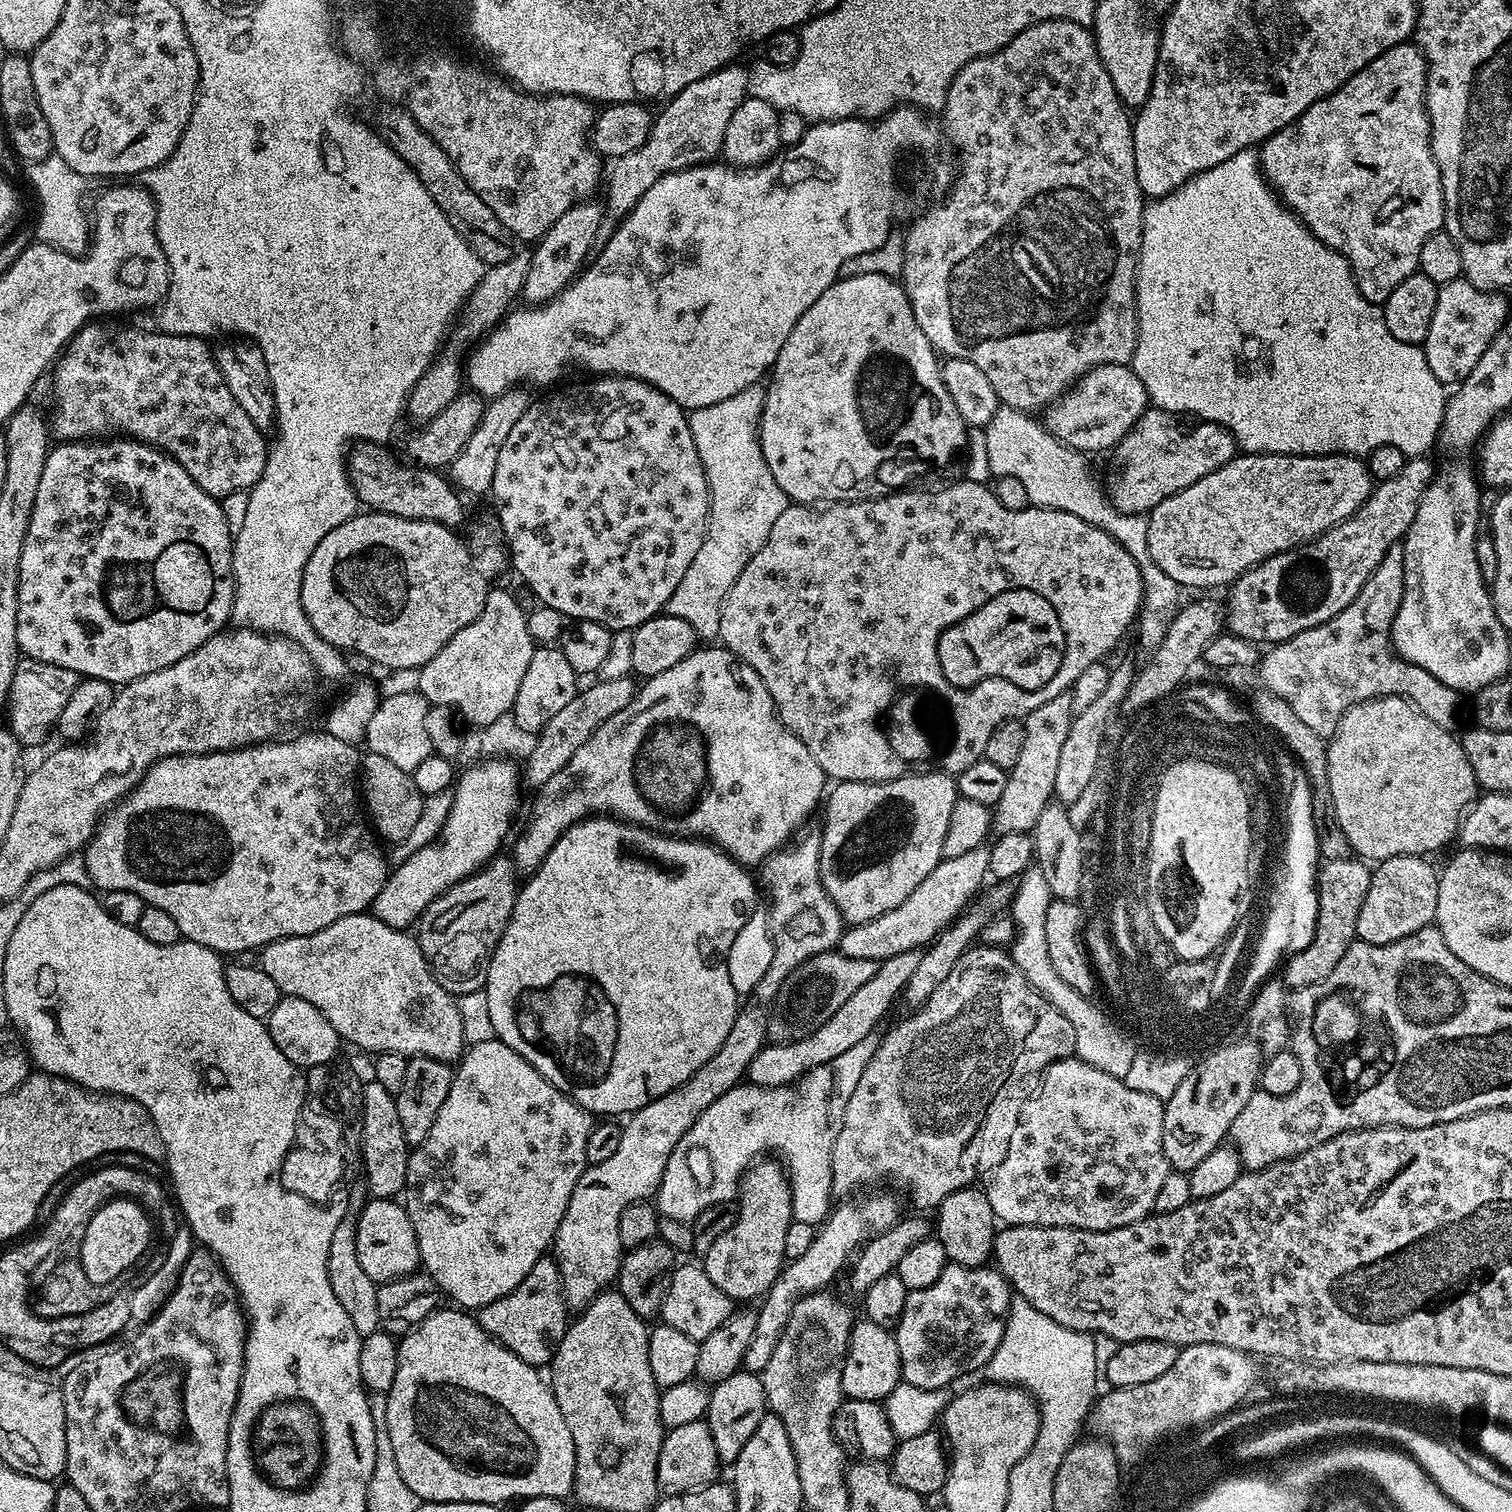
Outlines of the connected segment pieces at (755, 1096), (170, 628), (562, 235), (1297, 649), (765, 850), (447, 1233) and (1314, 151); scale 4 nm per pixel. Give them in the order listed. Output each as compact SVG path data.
M877 1031L871 1032L862 1038L862 1042L850 1046L850 1050L838 1054L838 1058L822 1062L822 1066L810 1070L791 1086L763 1088L757 1084L741 1082L726 1090L726 1094L722 1094L714 1102L710 1102L710 1106L706 1106L706 1110L702 1110L702 1114L688 1127L678 1146L674 1146L666 1162L666 1170L654 1197L659 1215L689 1222L695 1220L698 1214L702 1214L702 1210L731 1201L737 1195L738 1181L753 1161L765 1154L775 1154L786 1169L788 1183L792 1186L793 1220L810 1222L817 1226L823 1224L834 1204L832 1151L838 1138L838 1130L842 1130L842 1122L846 1118L846 1102L850 1102L850 1094L858 1090L862 1070L866 1070L870 1058L874 1058L881 1039Z
M100 438L95 442L60 442L57 445L57 448L55 445L49 451L44 463L42 482L38 482L38 498L34 498L34 510L30 514L30 526L26 530L26 538L24 539L22 562L18 566L18 632L16 637L18 638L20 652L27 659L65 668L75 672L77 677L80 678L104 680L107 684L113 686L123 686L129 684L132 680L142 678L146 674L162 670L166 666L174 666L174 662L186 658L191 652L198 650L198 646L202 646L211 636L221 631L229 623L231 617L232 603L236 597L236 583L232 580L232 541L234 539L234 532L231 527L228 529L228 516L224 513L223 506L220 505L223 503L217 497L206 494L206 490L202 490L202 486L198 486L194 482L194 478L190 478L190 474L186 474L186 470L182 470L182 466L175 458L161 452L159 448L153 448L151 444L143 444L141 440L133 440L131 438Z
M589 198L570 206L570 210L566 210L566 214L562 214L562 218L558 218L558 222L550 226L550 230L546 230L546 234L540 237L531 251L532 261L528 267L522 293L523 299L528 299L525 301L529 305L535 306L543 304L546 300L552 300L564 287L571 284L581 269L585 267L593 251L592 243L595 242L596 235L600 232L600 226L604 220L606 221L605 205L595 204L594 201L595 199Z
M1392 544L1386 550L1386 558L1378 562L1374 574L1370 574L1366 586L1358 590L1346 610L1334 614L1322 626L1302 630L1294 638L1271 645L1263 653L1258 665L1263 687L1282 698L1314 734L1325 738L1336 735L1336 727L1346 710L1379 696L1401 696L1422 710L1430 722L1455 729L1460 720L1458 693L1434 678L1430 670L1422 670L1422 666L1414 666L1397 656L1392 647L1392 623L1403 593L1404 546Z
M700 646L691 652L686 658L682 658L682 662L678 662L678 666L670 666L670 670L662 670L662 674L657 676L649 676L639 685L636 696L628 706L623 707L622 710L618 710L618 714L614 714L614 718L606 718L606 722L602 722L602 726L598 726L598 730L594 730L594 734L590 734L590 738L586 738L586 746L582 746L578 749L578 754L574 754L574 758L570 758L570 762L566 766L562 766L562 770L558 770L558 774L554 774L554 778L550 778L550 782L546 782L542 787L535 789L534 796L536 801L532 804L532 813L528 816L528 825L524 828L524 833L516 840L516 845L510 849L510 855L512 863L516 865L516 871L520 874L531 874L538 870L538 866L542 866L542 862L546 858L546 854L550 854L550 850L554 846L554 842L558 842L558 838L562 838L562 834L566 834L566 830L570 830L570 826L574 826L580 820L587 820L593 814L607 814L613 818L619 818L621 820L627 820L629 824L641 824L643 828L650 828L654 832L661 834L667 834L669 836L683 836L685 838L703 838L716 845L717 848L721 848L723 852L728 853L738 863L745 866L763 865L764 861L768 857L773 856L779 848L784 847L789 843L805 827L804 824L808 820L808 815L812 811L819 809L822 804L822 797L825 795L826 777L822 766L818 766L818 762L814 762L814 754L810 754L810 750L806 750L806 746L799 740L799 738L788 729L784 723L781 722L780 717L776 715L776 707L774 702L770 698L770 690L766 690L766 686L762 682L762 678L758 678L758 674L753 670L749 664L745 664L743 660L739 660L734 653L729 652L727 648L723 646Z
M495 1038L486 1042L471 1045L460 1057L454 1068L450 1094L446 1094L446 1102L442 1102L442 1110L438 1110L438 1118L434 1118L434 1126L430 1126L430 1134L421 1144L411 1149L406 1170L406 1182L402 1193L402 1203L410 1222L414 1226L414 1234L418 1238L420 1263L423 1271L432 1277L437 1288L445 1297L448 1296L453 1305L464 1310L479 1310L490 1302L510 1294L534 1270L534 1262L549 1251L556 1239L556 1231L566 1214L566 1206L570 1206L570 1194L574 1194L575 1179L578 1175L576 1164L586 1161L586 1138L590 1138L590 1130L594 1123L593 1113L588 1112L581 1104L569 1098L567 1092L559 1092L547 1078L538 1074L526 1058L522 1058L510 1046L506 1046Z
M1405 42L1394 46L1390 50L1378 54L1378 58L1374 58L1374 62L1370 62L1362 70L1358 70L1358 74L1351 76L1337 92L1331 92L1326 98L1314 102L1314 106L1307 108L1294 123L1287 124L1282 130L1278 130L1258 148L1260 168L1264 171L1264 177L1272 185L1272 191L1327 248L1342 253L1352 268L1358 290L1370 303L1381 306L1387 302L1390 294L1394 294L1398 285L1406 282L1406 278L1410 278L1419 269L1422 242L1426 242L1426 238L1430 238L1430 234L1441 231L1444 226L1442 182L1440 181L1438 162L1434 162L1434 154L1432 153L1432 139L1430 138L1432 127L1428 121L1428 111L1424 108L1427 77L1428 64L1424 61L1424 55L1420 53L1420 49L1416 47L1415 43Z

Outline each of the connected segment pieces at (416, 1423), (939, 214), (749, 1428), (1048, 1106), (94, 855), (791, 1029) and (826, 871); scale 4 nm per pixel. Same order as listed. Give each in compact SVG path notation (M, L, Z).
M456 1306L441 1307L431 1312L416 1328L409 1328L399 1337L397 1343L397 1370L393 1385L386 1393L386 1414L383 1431L390 1438L390 1446L394 1449L394 1462L398 1462L398 1470L402 1479L421 1501L434 1504L494 1504L503 1506L507 1500L519 1501L529 1496L567 1497L573 1491L576 1482L576 1455L574 1454L574 1438L570 1438L570 1426L566 1426L566 1418L562 1418L562 1410L558 1410L558 1402L554 1398L551 1387L539 1376L533 1365L522 1362L518 1354L506 1350L493 1336L482 1330L479 1319Z
M1043 20L1038 22L1034 26L1022 30L1022 34L1018 34L1010 42L1006 42L1006 46L1002 46L996 52L991 52L989 56L974 58L970 62L966 62L966 66L962 66L962 70L958 70L958 74L950 82L948 93L944 99L942 115L944 115L944 120L942 119L943 135L951 147L953 144L960 151L960 177L957 180L955 177L954 183L947 193L949 196L937 208L930 209L931 207L929 207L927 210L921 211L907 225L909 228L904 236L904 270L902 273L904 293L908 295L908 301L914 310L914 318L918 318L918 326L922 326L922 334L926 334L926 338L932 343L932 347L936 349L937 353L948 358L962 358L966 362L974 362L974 366L978 366L978 370L982 370L982 374L986 374L990 386L994 386L994 394L1000 399L1001 405L1014 407L1024 413L1036 414L1047 408L1059 396L1063 396L1081 376L1086 375L1089 368L1097 368L1103 364L1128 364L1136 349L1138 342L1136 266L1140 258L1146 197L1138 186L1138 170L1134 166L1134 134L1132 133L1134 120L1129 109L1118 98L1118 94L1114 90L1114 82L1110 82L1110 74L1106 74L1106 66L1102 66L1102 58L1098 54L1091 31L1085 25L1075 24L1069 20Z
M741 1370L730 1374L730 1378L718 1381L709 1391L706 1423L721 1465L731 1466L738 1454L742 1454L742 1446L746 1446L746 1442L750 1442L750 1434L758 1430L758 1422L762 1422L767 1408L763 1379L755 1372Z
M1069 1058L1054 1061L1042 1074L1038 1087L1024 1102L1025 1104L1020 1108L1020 1113L1016 1116L1016 1125L1012 1128L1012 1137L1008 1140L1008 1149L1003 1149L1002 1159L991 1168L987 1173L988 1181L983 1181L982 1184L986 1198L990 1202L990 1210L1001 1225L1066 1226L1067 1228L1105 1232L1106 1230L1114 1230L1118 1226L1138 1222L1143 1216L1153 1215L1158 1190L1161 1189L1162 1182L1166 1181L1170 1171L1162 1144L1163 1100L1143 1093L1141 1090L1131 1089L1123 1079L1111 1077L1110 1074L1104 1073L1080 1059Z
M326 730L295 736L277 738L266 744L249 744L247 748L232 748L228 752L201 752L199 756L168 756L164 760L157 760L139 784L96 825L95 834L82 852L89 881L97 884L101 893L134 890L134 894L141 896L147 907L166 910L166 914L178 922L183 939L193 940L195 944L221 954L248 952L251 948L259 950L275 940L285 940L287 936L309 936L338 922L338 918L371 909L382 886L388 881L390 864L386 852L376 845L377 837L369 821L360 817L361 805L356 805L362 752L359 752L356 744L334 738Z
M840 951L823 952L798 966L786 978L780 995L774 1001L768 1017L768 1035L773 1041L801 1040L838 1011L838 1006L850 998L869 978L874 978L877 961L843 956Z
M943 770L916 772L887 780L885 784L868 784L842 780L827 793L823 805L824 828L820 832L820 877L826 894L838 906L845 925L865 924L910 898L914 886L938 866L942 858L942 841L946 825L958 799L955 779Z

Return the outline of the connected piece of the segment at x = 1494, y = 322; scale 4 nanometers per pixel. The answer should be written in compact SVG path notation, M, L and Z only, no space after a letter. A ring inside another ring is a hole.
M1463 278L1439 285L1438 298L1434 302L1434 318L1430 318L1430 334L1426 334L1422 347L1426 362L1430 362L1430 370L1434 370L1434 378L1438 378L1441 384L1459 385L1460 381L1470 374L1470 370L1478 366L1478 358L1486 354L1486 346L1490 346L1492 337L1501 332L1509 319L1506 297L1507 295L1499 292L1478 290L1478 286L1474 286L1469 280Z

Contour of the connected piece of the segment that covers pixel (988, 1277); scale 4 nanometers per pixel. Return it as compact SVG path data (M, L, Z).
M951 1262L945 1266L942 1274L938 1274L931 1286L909 1292L906 1306L902 1306L902 1318L894 1329L903 1383L918 1386L922 1390L947 1389L948 1384L954 1383L959 1376L976 1372L979 1368L981 1371L994 1350L998 1350L998 1342L1002 1342L1004 1321L1008 1319L1008 1308L1013 1299L1008 1281L995 1267L967 1268Z

